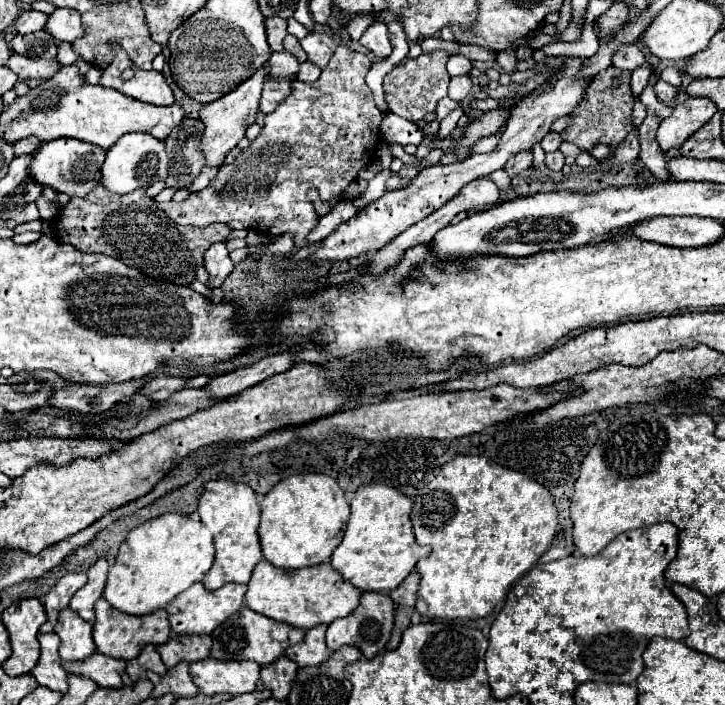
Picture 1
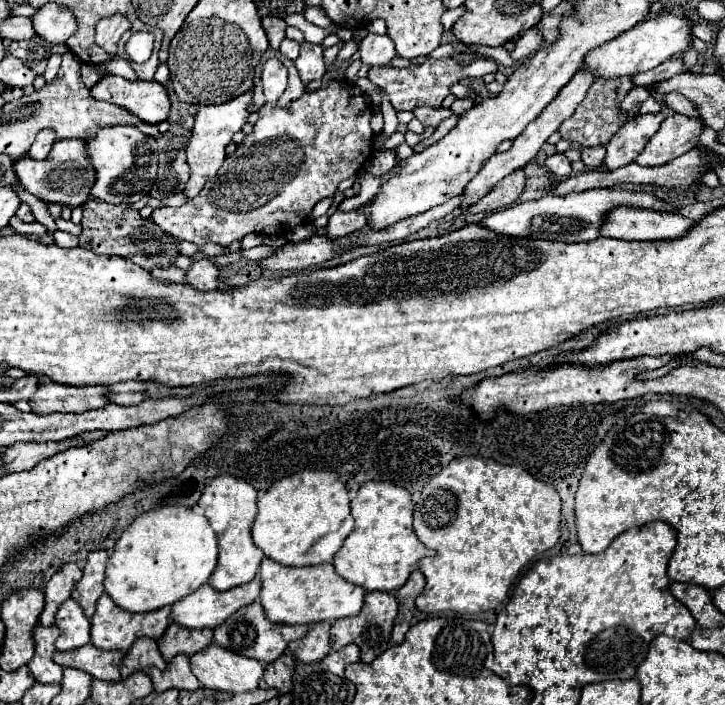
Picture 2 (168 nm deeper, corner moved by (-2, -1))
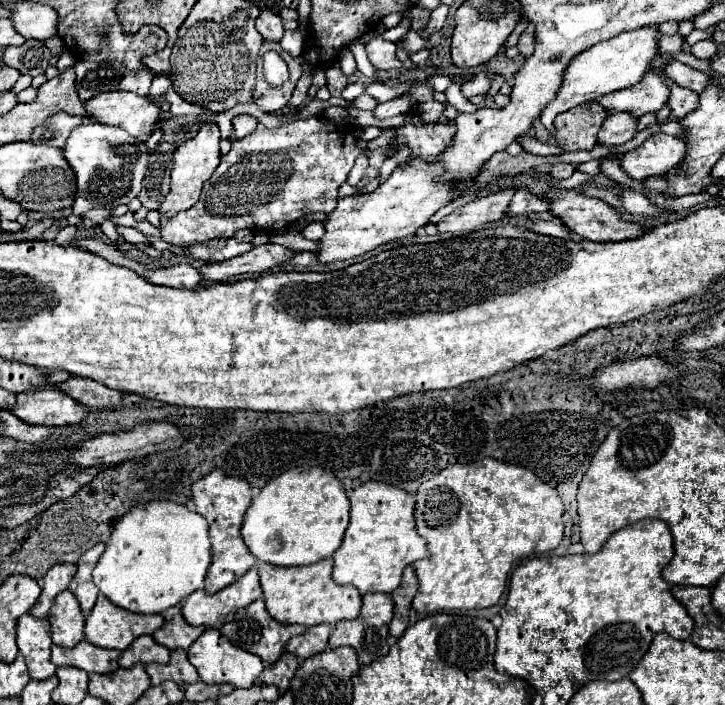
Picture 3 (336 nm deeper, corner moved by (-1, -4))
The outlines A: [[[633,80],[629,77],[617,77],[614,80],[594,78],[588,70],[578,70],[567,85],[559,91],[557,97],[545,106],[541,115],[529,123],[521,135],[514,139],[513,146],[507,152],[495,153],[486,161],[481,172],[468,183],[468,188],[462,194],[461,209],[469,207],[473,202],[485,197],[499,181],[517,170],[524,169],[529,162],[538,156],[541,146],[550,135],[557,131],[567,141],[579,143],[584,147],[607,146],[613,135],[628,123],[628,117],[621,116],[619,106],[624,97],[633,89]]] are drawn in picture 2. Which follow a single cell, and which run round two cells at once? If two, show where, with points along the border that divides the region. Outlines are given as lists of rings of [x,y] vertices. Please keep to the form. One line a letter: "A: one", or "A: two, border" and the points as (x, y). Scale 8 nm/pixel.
A: two, border (594, 78), (572, 114), (559, 126), (558, 130)

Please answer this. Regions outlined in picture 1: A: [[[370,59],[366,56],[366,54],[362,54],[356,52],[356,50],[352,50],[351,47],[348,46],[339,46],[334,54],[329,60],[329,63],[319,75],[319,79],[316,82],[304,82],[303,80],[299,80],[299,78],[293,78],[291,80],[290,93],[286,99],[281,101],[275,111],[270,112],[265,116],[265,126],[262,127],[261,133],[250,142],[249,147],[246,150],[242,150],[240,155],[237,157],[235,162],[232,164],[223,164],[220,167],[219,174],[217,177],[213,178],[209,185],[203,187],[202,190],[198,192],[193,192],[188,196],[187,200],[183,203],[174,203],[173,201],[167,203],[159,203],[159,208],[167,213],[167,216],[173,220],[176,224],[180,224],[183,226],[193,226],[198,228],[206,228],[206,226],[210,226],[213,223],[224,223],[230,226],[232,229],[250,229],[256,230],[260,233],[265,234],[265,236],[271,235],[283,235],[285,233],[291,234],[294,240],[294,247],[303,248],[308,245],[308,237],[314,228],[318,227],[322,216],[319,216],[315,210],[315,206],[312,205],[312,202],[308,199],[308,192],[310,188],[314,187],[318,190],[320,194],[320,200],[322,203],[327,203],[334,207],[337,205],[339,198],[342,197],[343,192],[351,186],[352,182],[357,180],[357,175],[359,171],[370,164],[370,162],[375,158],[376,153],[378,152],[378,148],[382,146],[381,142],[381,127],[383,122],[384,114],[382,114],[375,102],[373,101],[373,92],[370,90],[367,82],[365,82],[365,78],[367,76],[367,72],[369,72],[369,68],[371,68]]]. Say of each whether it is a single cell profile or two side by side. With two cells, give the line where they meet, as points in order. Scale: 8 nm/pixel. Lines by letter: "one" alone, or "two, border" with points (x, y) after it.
A: one

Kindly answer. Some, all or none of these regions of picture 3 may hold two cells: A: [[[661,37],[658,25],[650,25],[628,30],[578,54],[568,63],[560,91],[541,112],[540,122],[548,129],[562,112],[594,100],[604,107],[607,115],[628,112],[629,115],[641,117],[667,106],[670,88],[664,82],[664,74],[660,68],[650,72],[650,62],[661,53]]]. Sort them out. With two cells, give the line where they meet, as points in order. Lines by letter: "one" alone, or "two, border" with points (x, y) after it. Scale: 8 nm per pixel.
A: two, border (649, 70), (638, 83), (596, 99)

